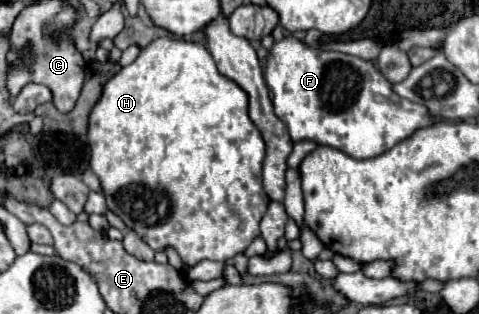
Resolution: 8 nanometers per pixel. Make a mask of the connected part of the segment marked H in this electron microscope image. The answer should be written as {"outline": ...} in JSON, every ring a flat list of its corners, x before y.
{"outline":[[158,38,150,46,142,48,138,58,124,66,114,78,108,80,104,86,102,98,90,112,90,128,88,128,88,140,90,140,90,168,102,182,102,190,108,202,108,208,118,214,128,228,132,228,150,248,164,250,166,246,174,246,186,266,194,266,202,260,228,260,248,248,248,244,260,236,260,220,268,210,270,198,262,188,262,160,266,156,266,144,262,140,260,130,248,116,248,94,230,78,222,76,204,44,198,42,186,42,178,38]]}

